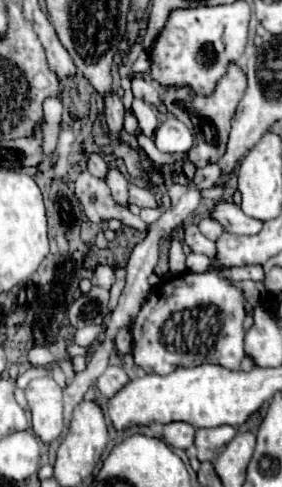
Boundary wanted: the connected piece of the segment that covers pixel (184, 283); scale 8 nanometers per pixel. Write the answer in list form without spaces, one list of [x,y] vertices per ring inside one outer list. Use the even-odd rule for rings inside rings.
[[[187,271],[177,277],[169,277],[151,289],[135,323],[131,325],[133,359],[145,373],[155,373],[155,375],[167,375],[177,367],[195,367],[201,363],[217,363],[221,367],[239,369],[241,359],[245,357],[245,349],[243,349],[245,315],[247,315],[245,297],[233,279],[219,277],[213,271],[207,271],[207,273]]]

